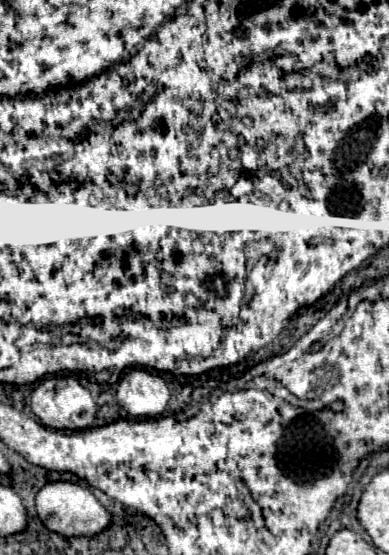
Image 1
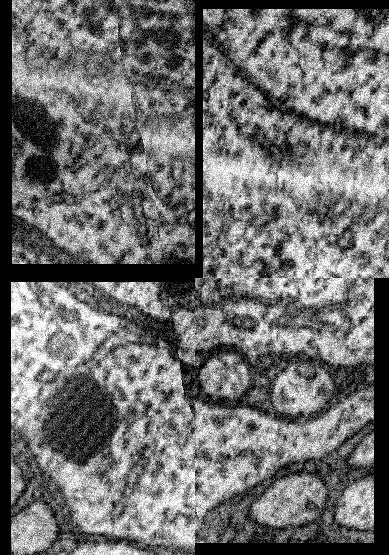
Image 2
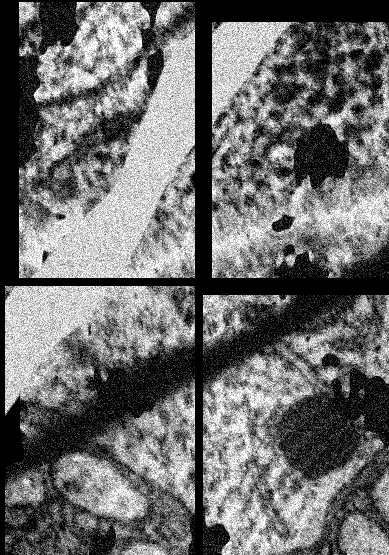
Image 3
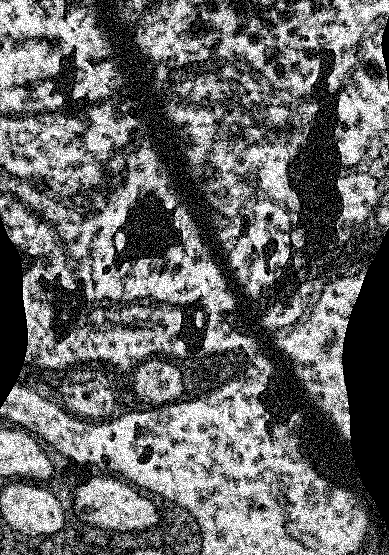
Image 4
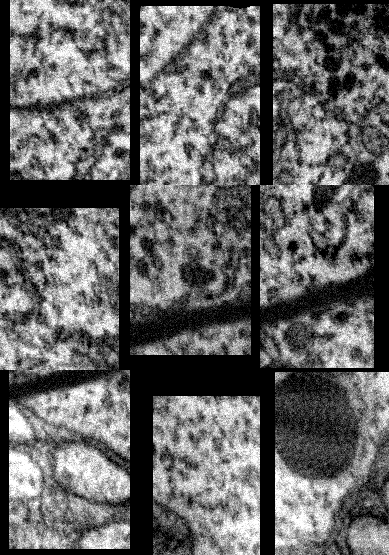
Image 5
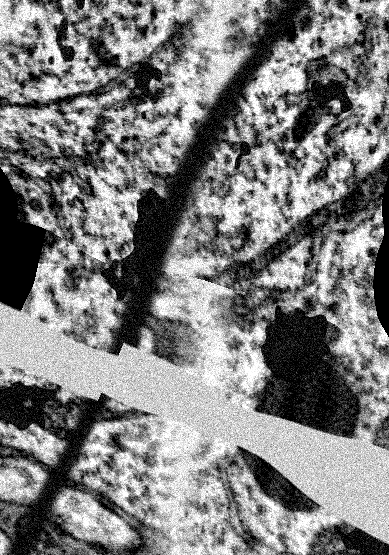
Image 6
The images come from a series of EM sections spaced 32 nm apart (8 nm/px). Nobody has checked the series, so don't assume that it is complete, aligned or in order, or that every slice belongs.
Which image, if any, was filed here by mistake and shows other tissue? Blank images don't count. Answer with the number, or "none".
none

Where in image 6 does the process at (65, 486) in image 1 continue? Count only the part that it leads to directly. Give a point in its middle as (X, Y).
(76, 512)

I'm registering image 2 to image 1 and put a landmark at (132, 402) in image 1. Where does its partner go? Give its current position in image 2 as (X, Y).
(234, 386)

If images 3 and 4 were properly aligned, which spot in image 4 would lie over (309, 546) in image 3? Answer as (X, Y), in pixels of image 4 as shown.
(342, 552)

